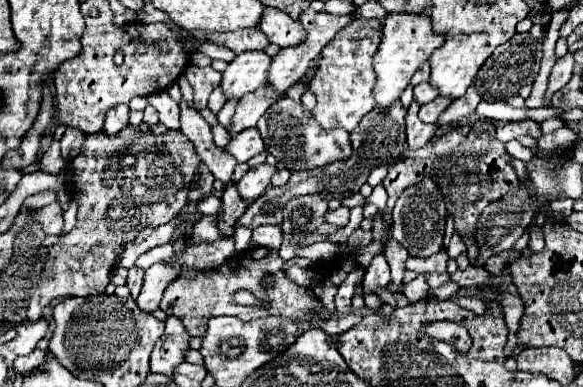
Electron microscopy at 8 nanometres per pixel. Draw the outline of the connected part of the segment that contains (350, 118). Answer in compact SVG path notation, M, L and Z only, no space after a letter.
M353 19L321 51L319 69L309 89L317 95L317 105L311 111L311 115L323 129L343 127L351 133L359 125L363 115L367 115L375 107L373 105L373 85L375 85L373 53L379 49L381 29L383 29L383 21Z

